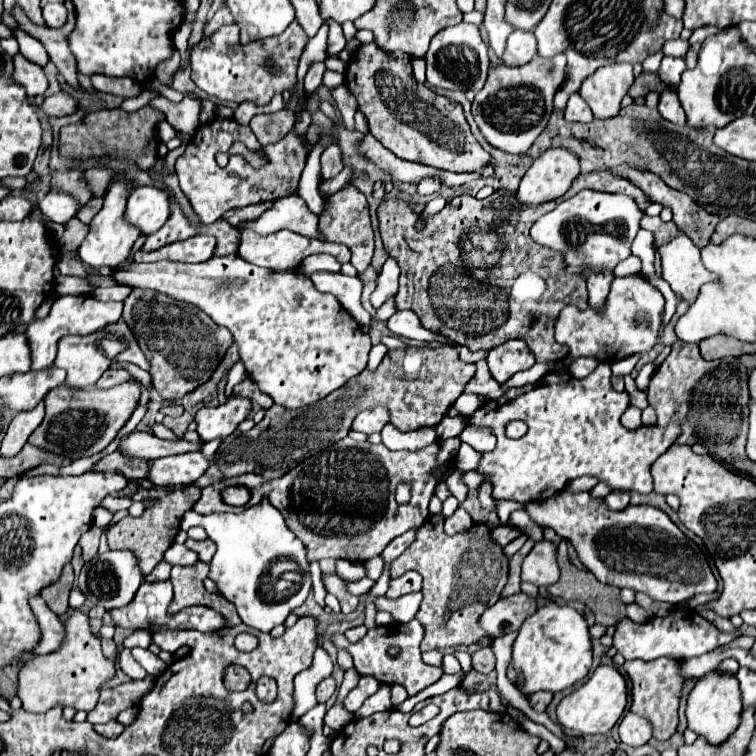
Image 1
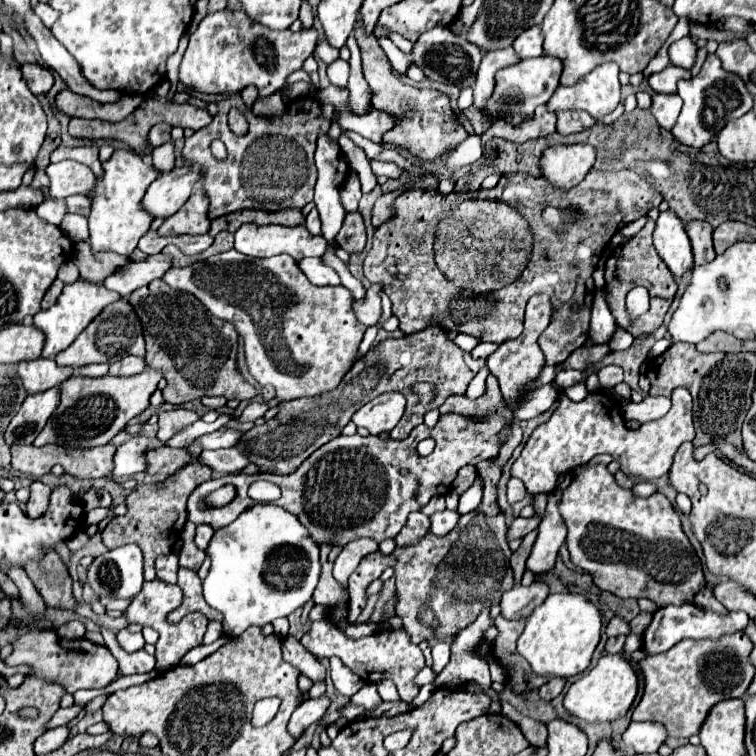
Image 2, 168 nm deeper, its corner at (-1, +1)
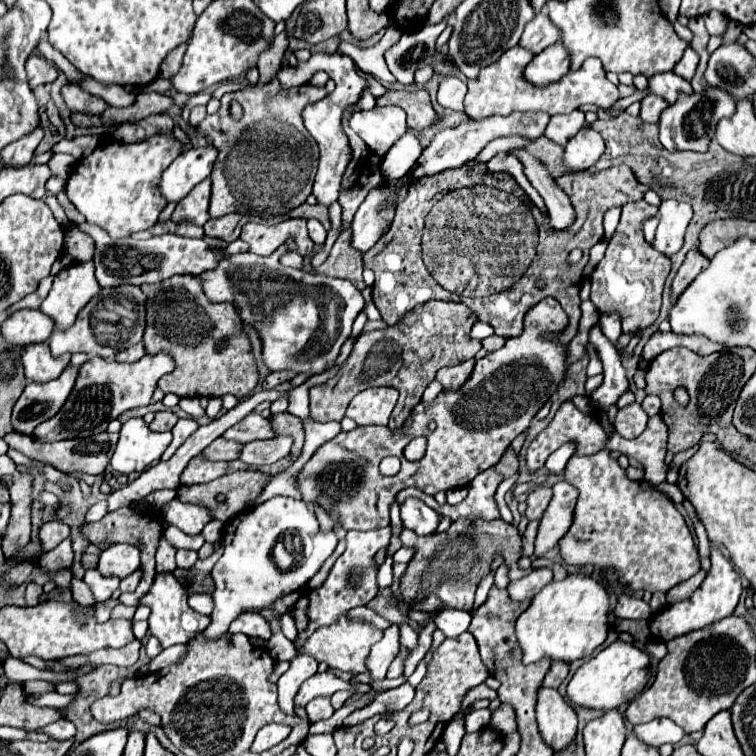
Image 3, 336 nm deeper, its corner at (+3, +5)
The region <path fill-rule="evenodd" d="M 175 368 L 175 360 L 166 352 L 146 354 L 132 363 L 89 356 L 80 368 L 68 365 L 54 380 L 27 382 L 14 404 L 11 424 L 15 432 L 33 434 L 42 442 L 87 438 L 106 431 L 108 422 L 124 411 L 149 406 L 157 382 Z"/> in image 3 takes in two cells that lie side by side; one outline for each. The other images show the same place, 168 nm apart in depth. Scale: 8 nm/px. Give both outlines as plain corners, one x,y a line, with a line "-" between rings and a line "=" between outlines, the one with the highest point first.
157,352
155,355
146,354
141,360
132,363
117,362
116,359
108,359
100,356
89,356
88,361
79,368
79,374
75,381
74,389
67,397
66,403
54,418
38,424
34,428
33,435
42,442
57,442
68,439
87,438
101,434
106,431
108,422
117,419
124,411
149,406
152,401
152,394
157,388
157,382
175,368
175,360
166,352
=
68,365
54,380
27,382
11,414
14,431
31,435
38,424
54,418
72,393
78,374
77,366

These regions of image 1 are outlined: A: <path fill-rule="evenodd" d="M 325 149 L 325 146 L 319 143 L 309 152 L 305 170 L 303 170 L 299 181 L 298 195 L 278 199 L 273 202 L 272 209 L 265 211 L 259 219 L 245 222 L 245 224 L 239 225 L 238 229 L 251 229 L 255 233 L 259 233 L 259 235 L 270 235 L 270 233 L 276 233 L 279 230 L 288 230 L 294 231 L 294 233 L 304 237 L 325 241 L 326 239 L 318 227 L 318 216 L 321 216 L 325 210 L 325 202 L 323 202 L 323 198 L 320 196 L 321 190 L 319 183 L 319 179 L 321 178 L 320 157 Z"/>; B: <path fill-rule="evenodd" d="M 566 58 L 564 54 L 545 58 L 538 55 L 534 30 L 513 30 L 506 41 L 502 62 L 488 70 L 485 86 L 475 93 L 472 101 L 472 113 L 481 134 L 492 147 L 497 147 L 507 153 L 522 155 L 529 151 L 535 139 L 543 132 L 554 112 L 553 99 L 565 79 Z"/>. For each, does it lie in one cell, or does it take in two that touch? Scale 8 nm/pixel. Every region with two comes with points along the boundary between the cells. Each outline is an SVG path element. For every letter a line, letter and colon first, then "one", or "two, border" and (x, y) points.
A: two, border (297, 196), (306, 205), (317, 216)
B: two, border (537, 54), (523, 64), (510, 65), (501, 63)

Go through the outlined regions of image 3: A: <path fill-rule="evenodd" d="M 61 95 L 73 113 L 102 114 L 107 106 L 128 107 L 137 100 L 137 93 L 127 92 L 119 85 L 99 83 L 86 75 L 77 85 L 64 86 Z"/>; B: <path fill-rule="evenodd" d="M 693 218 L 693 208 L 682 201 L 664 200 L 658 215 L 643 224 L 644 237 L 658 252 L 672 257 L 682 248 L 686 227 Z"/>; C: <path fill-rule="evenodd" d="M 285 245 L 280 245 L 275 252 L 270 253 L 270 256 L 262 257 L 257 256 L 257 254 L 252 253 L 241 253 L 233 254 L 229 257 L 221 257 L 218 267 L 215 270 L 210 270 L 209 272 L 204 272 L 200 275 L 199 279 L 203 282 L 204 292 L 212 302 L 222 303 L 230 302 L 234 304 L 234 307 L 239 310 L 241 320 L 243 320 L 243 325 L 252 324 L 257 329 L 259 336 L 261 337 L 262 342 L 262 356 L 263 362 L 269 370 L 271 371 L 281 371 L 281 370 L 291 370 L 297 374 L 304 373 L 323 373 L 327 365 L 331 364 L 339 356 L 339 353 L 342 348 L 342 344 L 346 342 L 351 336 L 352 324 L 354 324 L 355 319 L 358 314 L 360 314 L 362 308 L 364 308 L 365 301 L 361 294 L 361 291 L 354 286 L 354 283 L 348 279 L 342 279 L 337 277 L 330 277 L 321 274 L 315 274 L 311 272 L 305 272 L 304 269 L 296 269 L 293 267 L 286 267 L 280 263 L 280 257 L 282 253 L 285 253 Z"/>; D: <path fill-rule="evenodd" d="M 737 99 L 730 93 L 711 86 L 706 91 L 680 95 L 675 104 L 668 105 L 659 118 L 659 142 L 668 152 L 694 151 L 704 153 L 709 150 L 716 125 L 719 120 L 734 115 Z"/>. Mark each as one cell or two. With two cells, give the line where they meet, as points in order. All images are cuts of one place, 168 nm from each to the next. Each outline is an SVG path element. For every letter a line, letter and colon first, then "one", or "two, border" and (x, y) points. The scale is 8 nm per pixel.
A: two, border (77, 84), (83, 90), (98, 95), (109, 105)
B: two, border (656, 216), (658, 222), (652, 244)
C: one
D: one

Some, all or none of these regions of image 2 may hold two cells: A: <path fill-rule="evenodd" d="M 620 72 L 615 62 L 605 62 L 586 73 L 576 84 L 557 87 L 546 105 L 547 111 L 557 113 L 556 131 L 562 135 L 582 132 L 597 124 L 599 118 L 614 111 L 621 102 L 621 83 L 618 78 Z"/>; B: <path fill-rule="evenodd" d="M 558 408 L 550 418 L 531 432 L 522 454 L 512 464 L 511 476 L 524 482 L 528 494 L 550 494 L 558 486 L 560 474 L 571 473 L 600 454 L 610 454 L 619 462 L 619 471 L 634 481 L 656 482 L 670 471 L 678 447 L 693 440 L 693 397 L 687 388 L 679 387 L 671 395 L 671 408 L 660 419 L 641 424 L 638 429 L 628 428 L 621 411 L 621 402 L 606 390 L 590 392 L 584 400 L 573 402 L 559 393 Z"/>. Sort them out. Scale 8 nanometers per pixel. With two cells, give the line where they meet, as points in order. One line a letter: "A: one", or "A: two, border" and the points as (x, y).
A: two, border (556, 112), (559, 110), (581, 108), (596, 120)
B: one

